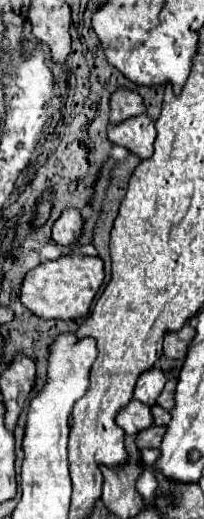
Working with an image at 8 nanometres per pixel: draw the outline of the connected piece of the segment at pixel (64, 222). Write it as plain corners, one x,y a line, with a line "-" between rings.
66,209
52,227
52,239
58,245
74,245
84,229
84,217
78,209

